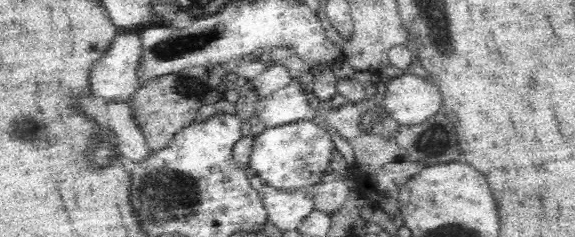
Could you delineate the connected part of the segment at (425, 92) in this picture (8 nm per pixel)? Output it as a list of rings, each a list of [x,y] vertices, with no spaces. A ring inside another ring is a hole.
[[[403,73],[386,83],[381,104],[399,126],[416,126],[435,116],[443,96],[433,82],[415,73]]]

